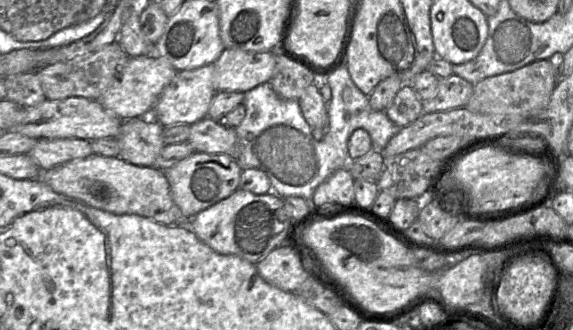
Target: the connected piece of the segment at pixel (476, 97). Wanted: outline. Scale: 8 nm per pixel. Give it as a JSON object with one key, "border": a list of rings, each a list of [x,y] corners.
{"border":[[[549,59],[537,60],[512,72],[482,79],[473,85],[473,93],[465,107],[481,114],[532,118],[547,107],[555,86],[554,69]]]}

